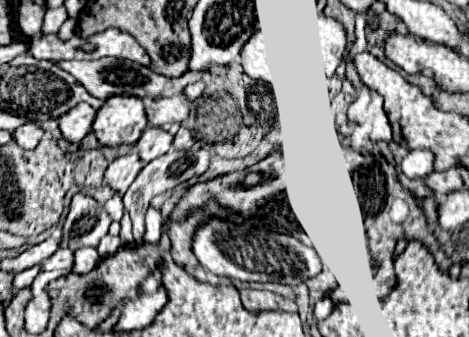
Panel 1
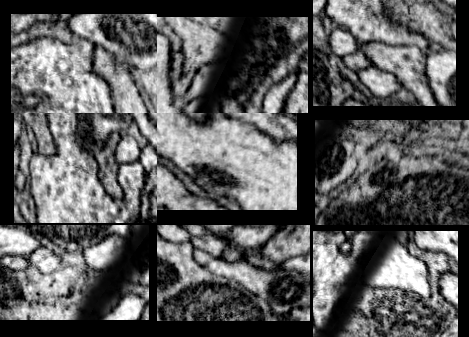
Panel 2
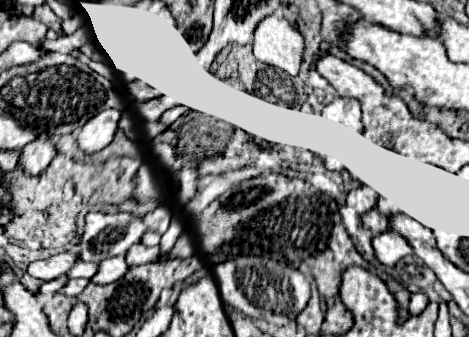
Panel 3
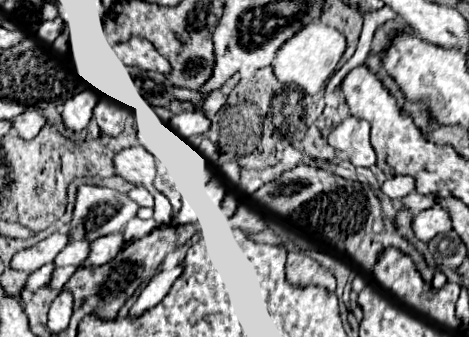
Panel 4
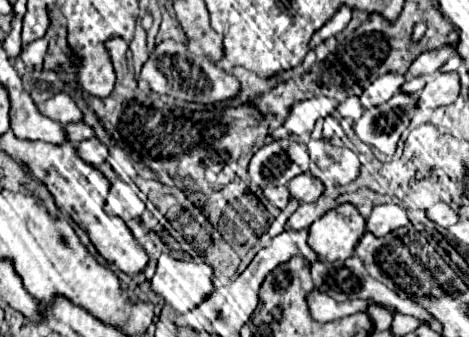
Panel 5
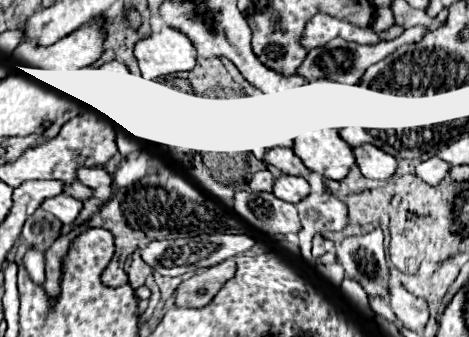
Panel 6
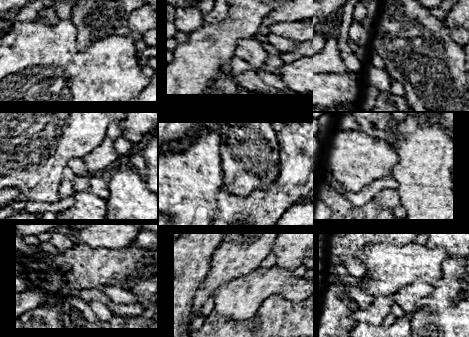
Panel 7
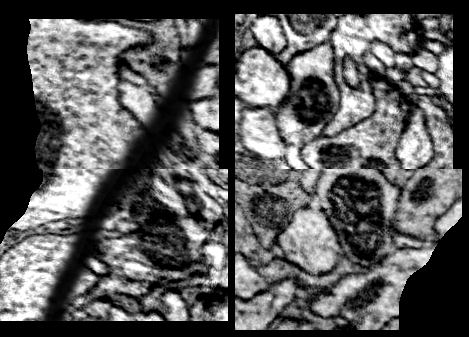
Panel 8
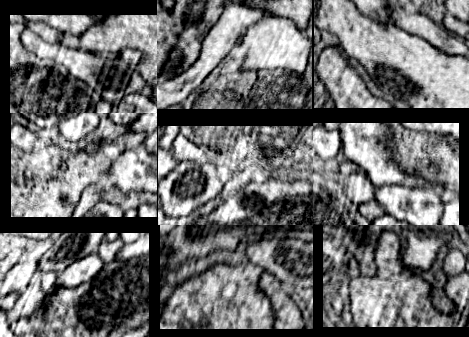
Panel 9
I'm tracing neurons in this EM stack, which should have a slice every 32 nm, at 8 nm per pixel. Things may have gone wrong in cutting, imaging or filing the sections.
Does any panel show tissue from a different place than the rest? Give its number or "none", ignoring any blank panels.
7

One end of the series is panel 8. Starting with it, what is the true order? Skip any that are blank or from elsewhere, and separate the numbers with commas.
8, 1, 4, 3, 6, 5, 2, 9

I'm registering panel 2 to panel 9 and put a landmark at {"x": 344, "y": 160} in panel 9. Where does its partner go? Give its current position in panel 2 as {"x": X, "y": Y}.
{"x": 325, "y": 17}

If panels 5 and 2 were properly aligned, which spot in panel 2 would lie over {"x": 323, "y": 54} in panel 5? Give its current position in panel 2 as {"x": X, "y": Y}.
{"x": 281, "y": 61}

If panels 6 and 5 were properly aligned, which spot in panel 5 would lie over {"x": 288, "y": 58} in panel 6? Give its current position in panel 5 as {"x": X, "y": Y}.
{"x": 292, "y": 276}

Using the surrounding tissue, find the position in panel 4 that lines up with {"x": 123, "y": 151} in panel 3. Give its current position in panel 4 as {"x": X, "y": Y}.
{"x": 95, "y": 138}

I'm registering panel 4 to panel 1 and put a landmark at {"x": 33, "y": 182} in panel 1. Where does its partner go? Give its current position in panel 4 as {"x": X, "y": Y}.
{"x": 35, "y": 173}

